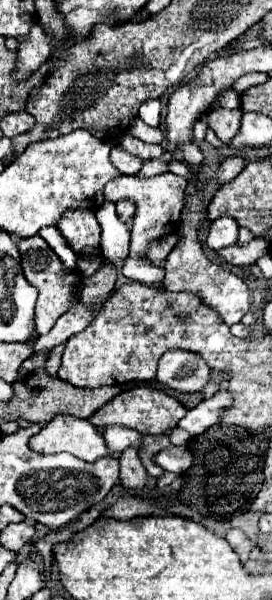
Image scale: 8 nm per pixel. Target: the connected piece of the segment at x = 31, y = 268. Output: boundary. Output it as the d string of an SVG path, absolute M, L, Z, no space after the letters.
M41 236L19 240L17 248L21 252L21 266L23 266L25 278L29 280L31 286L39 290L39 298L35 306L35 324L57 322L57 318L77 302L73 298L73 290L75 290L75 282L81 278L79 270L65 270L57 254L49 248L49 244Z

